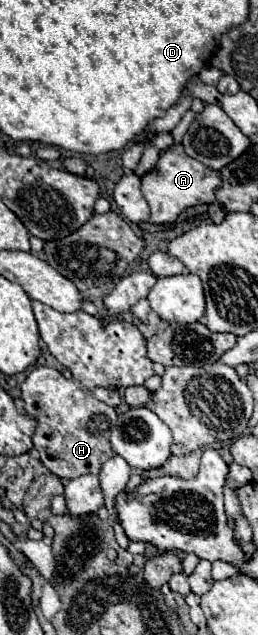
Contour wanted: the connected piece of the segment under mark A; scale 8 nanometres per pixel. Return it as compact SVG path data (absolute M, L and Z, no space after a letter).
M182 145L166 151L156 167L142 177L142 193L150 205L150 223L172 223L186 209L200 203L212 203L214 191L220 187L220 173L206 167L204 163L188 157Z

